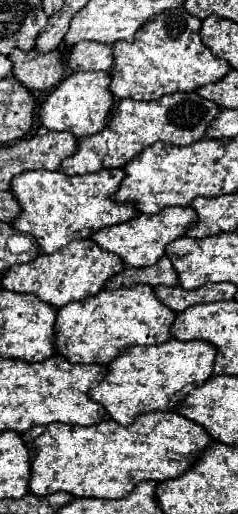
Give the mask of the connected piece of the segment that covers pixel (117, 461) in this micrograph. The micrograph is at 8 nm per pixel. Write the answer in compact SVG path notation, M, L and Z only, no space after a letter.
M178 412L142 414L130 426L120 426L114 420L104 420L96 426L60 422L34 426L24 432L24 444L32 460L30 492L48 496L64 490L76 498L124 498L144 480L164 482L182 476L212 442L216 440L200 424Z

